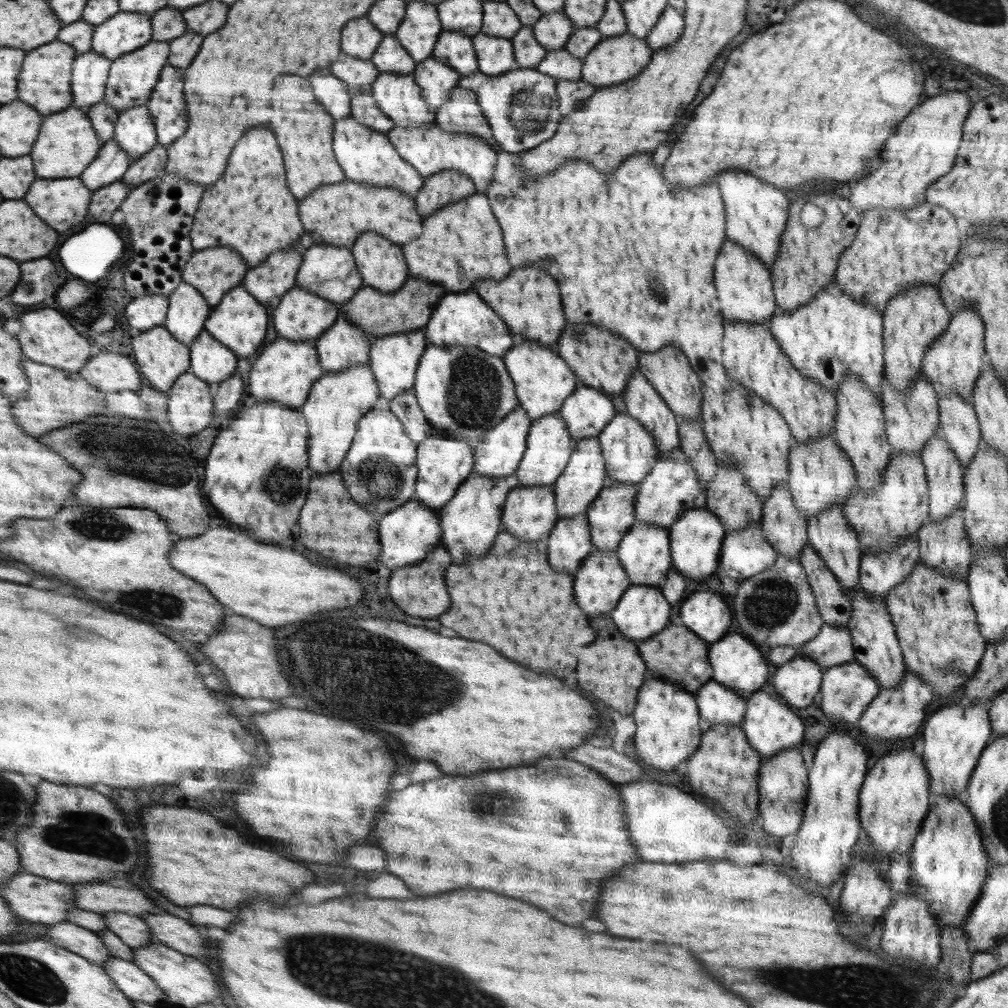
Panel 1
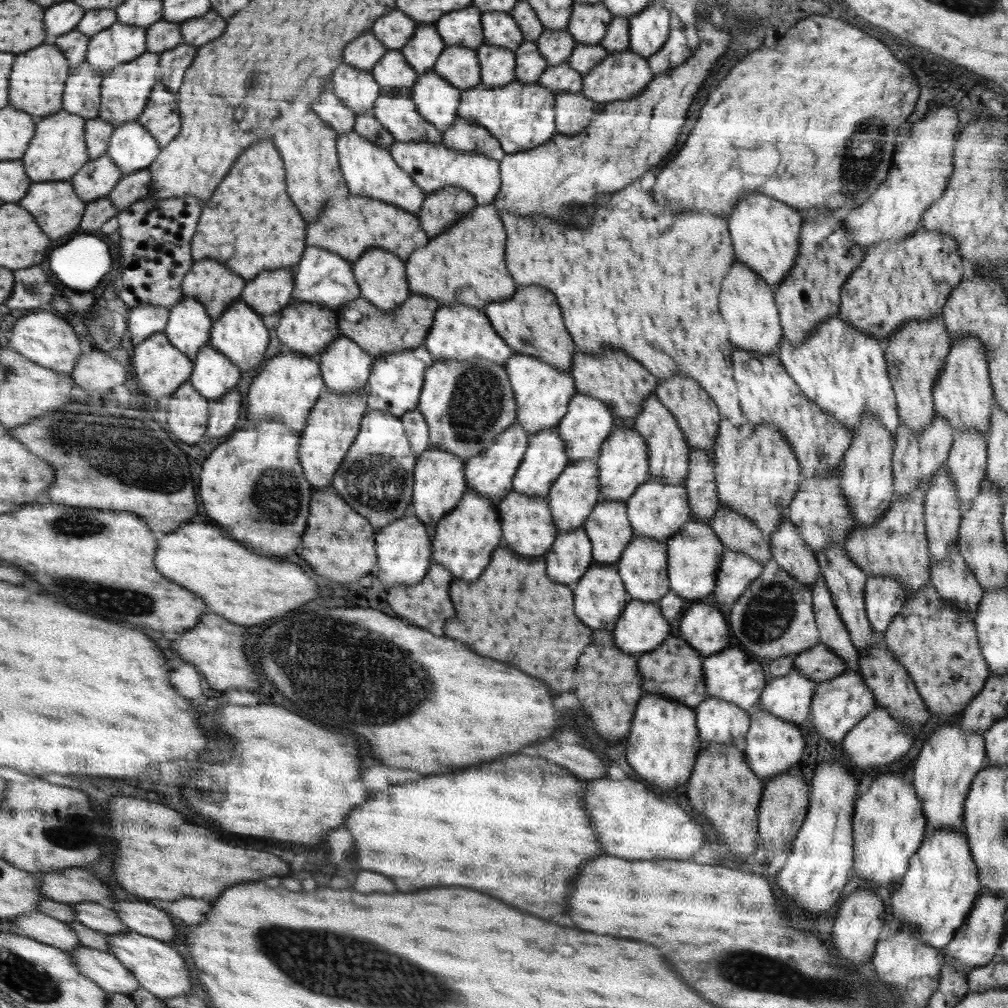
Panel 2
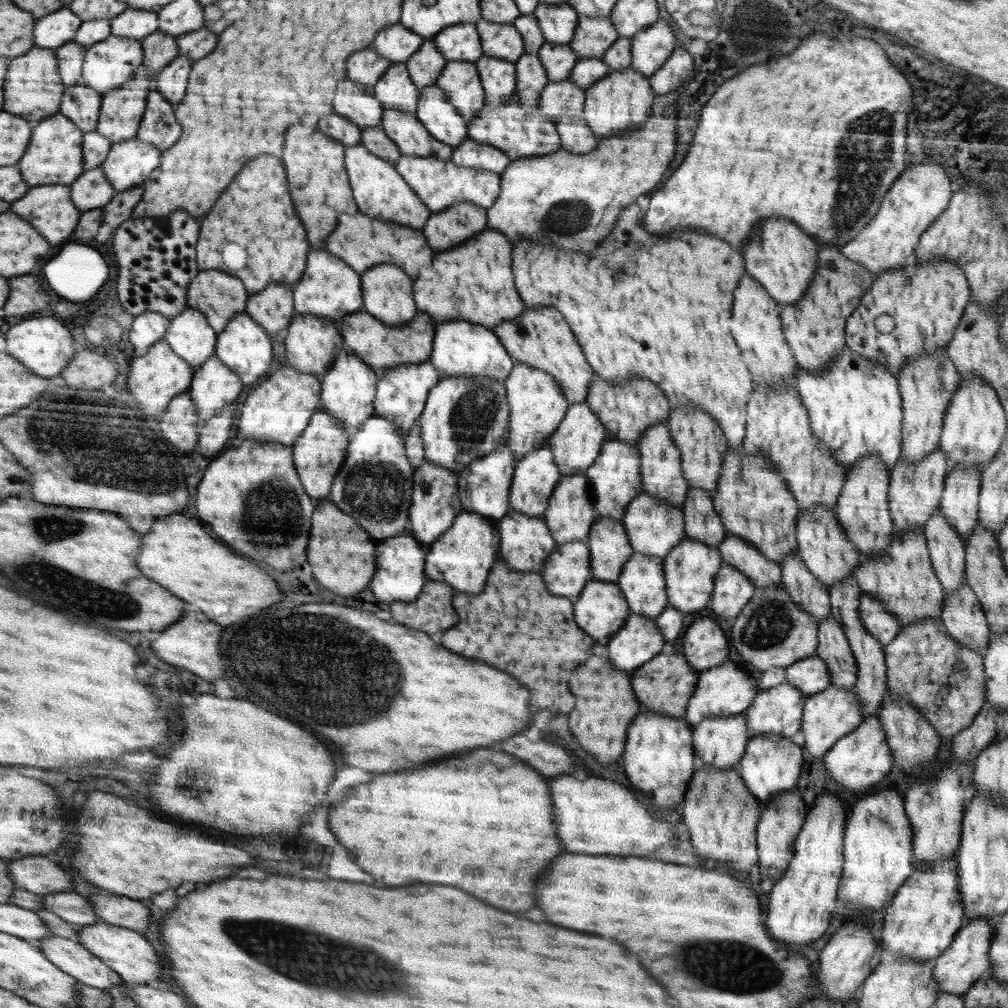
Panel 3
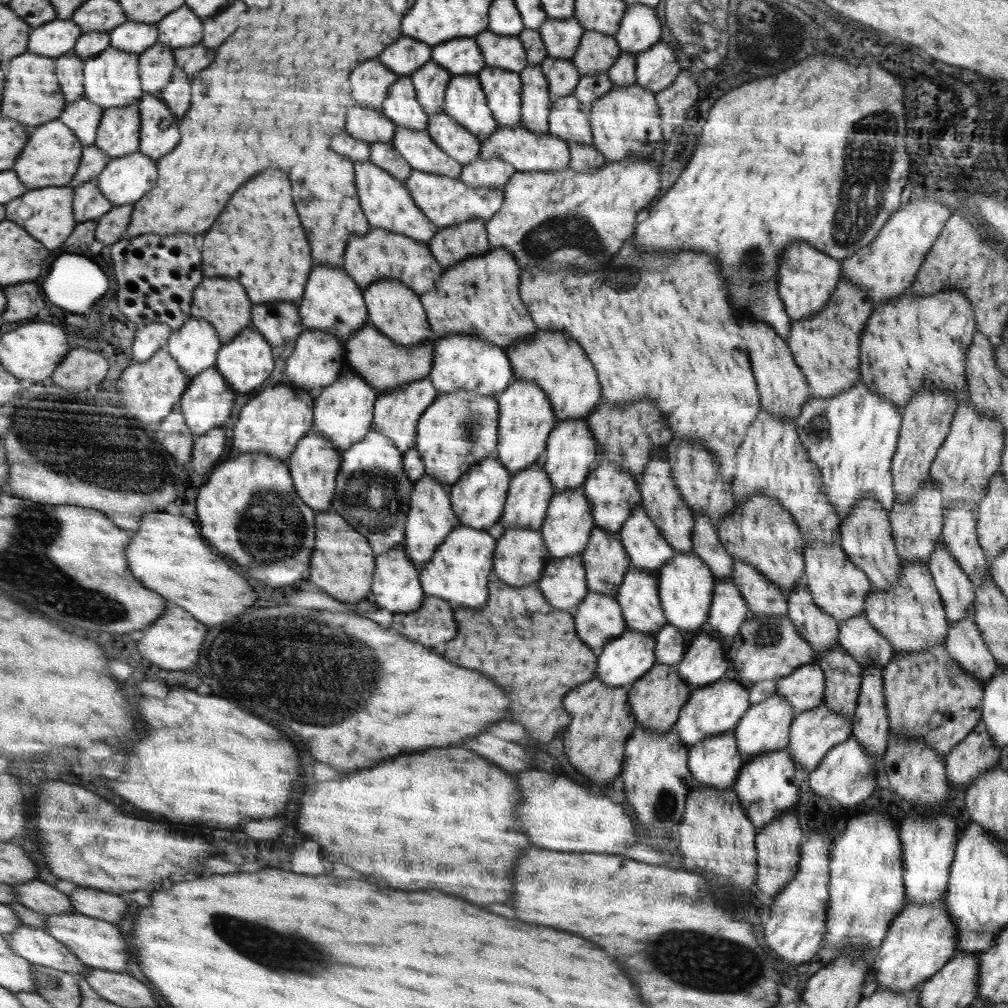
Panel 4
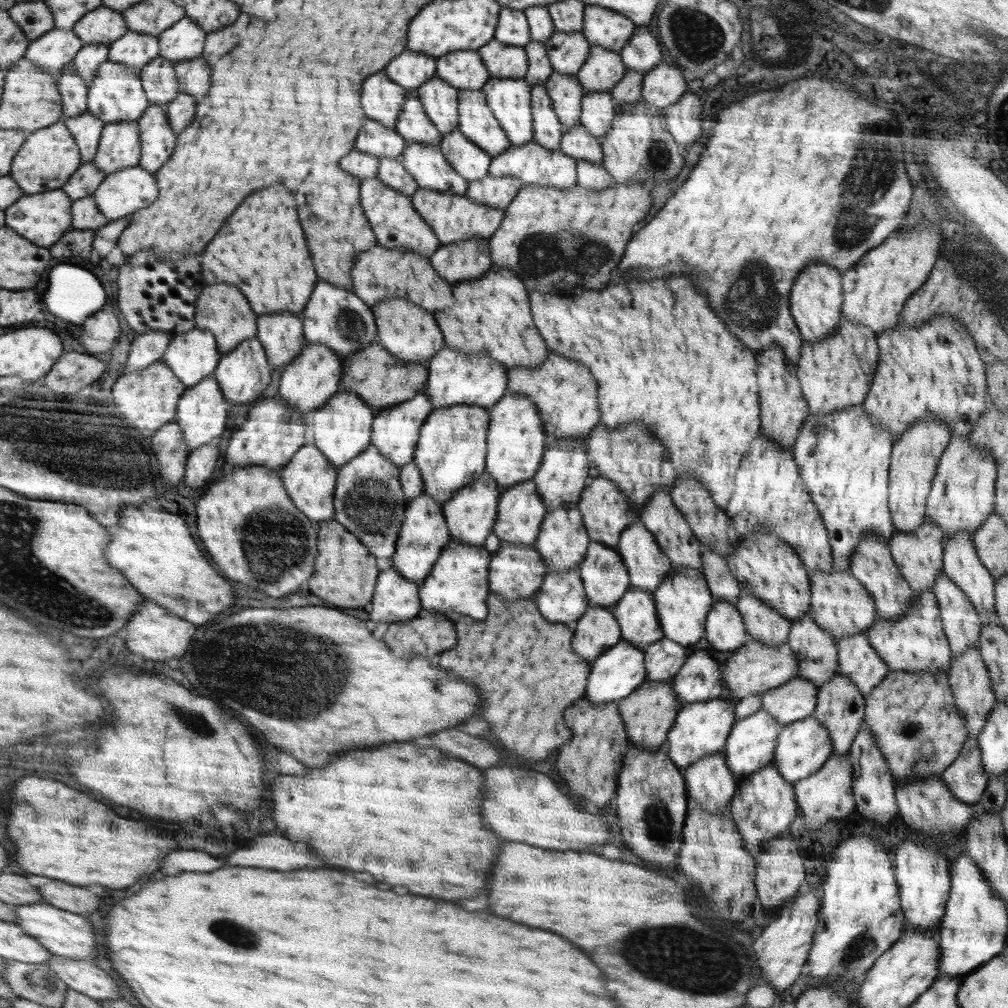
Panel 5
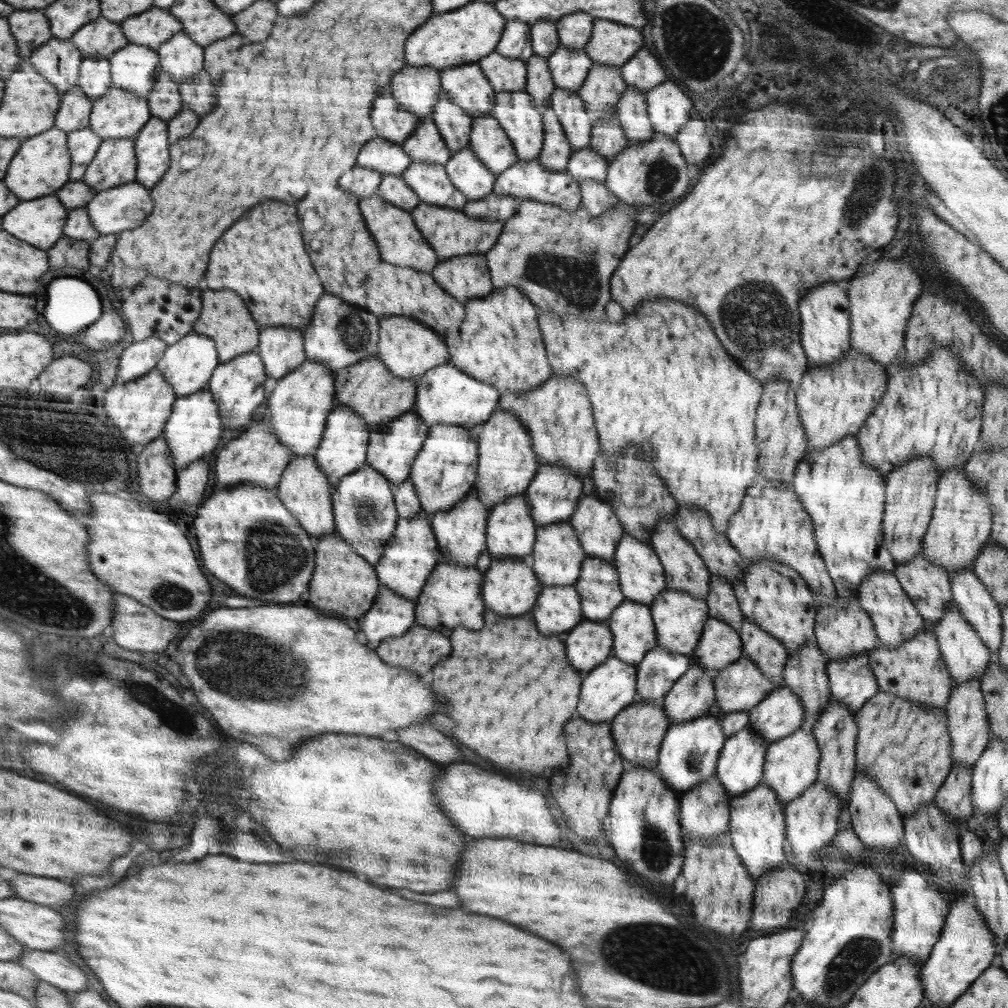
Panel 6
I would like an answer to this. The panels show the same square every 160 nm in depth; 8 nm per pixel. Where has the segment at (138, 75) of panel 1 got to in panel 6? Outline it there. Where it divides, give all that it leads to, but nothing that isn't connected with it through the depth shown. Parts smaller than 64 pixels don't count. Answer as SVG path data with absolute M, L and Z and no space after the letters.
M104 139L93 161L87 166L82 181L98 191L132 183L138 176L135 139Z

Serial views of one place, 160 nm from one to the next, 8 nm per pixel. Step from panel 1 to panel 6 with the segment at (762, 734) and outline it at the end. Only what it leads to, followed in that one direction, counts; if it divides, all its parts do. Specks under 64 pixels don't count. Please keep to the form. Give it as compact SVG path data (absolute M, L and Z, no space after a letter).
M760 783L751 791L730 798L729 809L728 835L741 863L744 864L745 869L754 880L790 859L785 850L784 804L780 802L772 787L766 783Z

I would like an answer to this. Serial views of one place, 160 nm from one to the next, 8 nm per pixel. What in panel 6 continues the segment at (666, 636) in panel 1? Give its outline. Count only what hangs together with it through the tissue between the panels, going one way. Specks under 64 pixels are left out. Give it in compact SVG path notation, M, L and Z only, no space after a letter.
M636 699L631 707L619 712L610 725L616 748L624 760L629 760L630 766L656 768L662 741L671 725L671 720L662 706L654 701Z

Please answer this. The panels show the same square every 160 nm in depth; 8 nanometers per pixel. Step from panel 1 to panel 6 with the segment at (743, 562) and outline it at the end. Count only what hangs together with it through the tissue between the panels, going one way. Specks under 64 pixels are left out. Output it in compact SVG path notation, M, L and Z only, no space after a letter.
M709 617L705 622L702 636L692 652L695 664L718 672L735 663L743 653L739 632L716 617Z

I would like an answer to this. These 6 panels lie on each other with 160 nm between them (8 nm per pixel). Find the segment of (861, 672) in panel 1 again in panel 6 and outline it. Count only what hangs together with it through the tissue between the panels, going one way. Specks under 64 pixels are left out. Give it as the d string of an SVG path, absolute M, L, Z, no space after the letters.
M800 728L791 735L783 739L770 743L767 746L767 755L763 768L763 782L778 795L778 798L784 806L791 800L797 798L817 780L817 770L820 758L820 749L816 744L815 736L808 728Z

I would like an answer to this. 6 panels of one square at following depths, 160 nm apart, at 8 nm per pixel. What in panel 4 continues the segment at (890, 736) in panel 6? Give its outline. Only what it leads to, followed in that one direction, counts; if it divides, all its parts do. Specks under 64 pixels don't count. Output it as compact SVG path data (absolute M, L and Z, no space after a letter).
M945 645L912 652L895 652L883 668L882 689L889 718L889 734L909 741L918 739L933 748L937 755L945 757L948 752L968 736L981 720L983 688L948 654Z

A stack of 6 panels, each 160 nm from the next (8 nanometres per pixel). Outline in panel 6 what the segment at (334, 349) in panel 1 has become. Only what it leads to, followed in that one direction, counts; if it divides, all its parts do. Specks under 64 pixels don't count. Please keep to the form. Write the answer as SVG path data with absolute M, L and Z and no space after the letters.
M340 405L331 412L328 418L322 444L320 444L320 448L314 457L335 488L344 477L364 466L364 462L366 462L366 448L369 446L366 421L351 408Z

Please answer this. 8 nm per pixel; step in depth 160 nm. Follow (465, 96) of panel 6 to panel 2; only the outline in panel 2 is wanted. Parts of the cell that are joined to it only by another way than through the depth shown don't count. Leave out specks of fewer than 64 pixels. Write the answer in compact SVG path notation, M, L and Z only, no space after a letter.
M472 4L458 11L447 12L434 25L446 45L478 49L486 43L481 16L481 10Z

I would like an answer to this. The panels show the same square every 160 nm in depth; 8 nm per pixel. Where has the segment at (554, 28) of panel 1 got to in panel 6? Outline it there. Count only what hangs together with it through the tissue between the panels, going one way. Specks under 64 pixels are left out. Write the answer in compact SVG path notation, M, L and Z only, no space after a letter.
M557 88L552 92L550 106L573 150L588 146L592 138L593 124L578 94Z

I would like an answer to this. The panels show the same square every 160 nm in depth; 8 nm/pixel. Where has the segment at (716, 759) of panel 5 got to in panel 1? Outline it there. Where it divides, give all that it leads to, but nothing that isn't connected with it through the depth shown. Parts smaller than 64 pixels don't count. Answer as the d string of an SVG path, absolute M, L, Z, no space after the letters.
M714 680L708 681L695 696L700 715L700 728L708 730L719 724L742 724L747 701L731 688Z

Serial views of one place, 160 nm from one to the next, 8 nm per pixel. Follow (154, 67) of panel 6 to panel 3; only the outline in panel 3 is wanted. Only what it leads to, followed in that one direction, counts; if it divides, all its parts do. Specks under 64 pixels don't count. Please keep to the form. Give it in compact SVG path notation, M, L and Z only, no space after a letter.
M131 6L110 21L112 35L133 38L141 42L159 28L159 15L152 11Z

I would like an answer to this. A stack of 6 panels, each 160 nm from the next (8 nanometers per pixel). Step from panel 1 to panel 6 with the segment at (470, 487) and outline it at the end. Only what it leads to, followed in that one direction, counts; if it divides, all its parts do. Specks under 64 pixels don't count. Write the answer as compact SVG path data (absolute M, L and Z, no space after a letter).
M440 561L427 580L416 604L416 624L436 632L450 632L450 628L464 626L480 630L484 626L482 574L476 565L460 566L458 563Z

